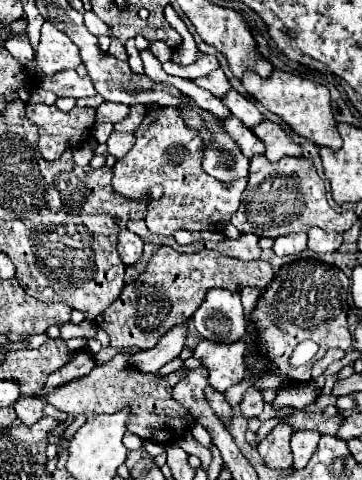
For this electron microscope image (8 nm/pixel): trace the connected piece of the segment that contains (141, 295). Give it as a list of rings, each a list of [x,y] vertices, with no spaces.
[[[159,247],[145,273],[127,285],[119,299],[105,309],[99,327],[111,337],[111,347],[143,351],[157,345],[157,341],[173,327],[185,323],[203,301],[203,295],[213,289],[241,291],[243,287],[267,287],[273,279],[273,267],[265,261],[241,261],[225,257],[219,251],[199,251],[193,255],[177,253],[171,247]]]

